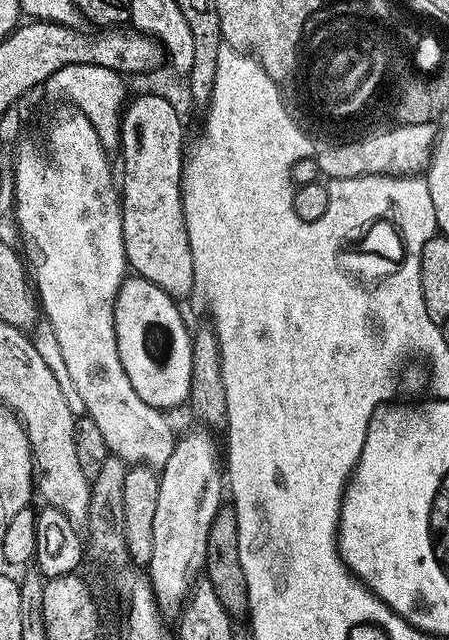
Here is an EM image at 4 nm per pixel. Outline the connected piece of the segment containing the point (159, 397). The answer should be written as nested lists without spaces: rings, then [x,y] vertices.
[[[132,275],[125,280],[124,286],[118,291],[118,299],[116,300],[116,314],[114,315],[114,323],[116,324],[116,334],[118,335],[118,355],[122,355],[122,367],[126,367],[126,375],[130,375],[130,383],[134,383],[134,391],[138,391],[138,395],[146,403],[150,403],[150,407],[161,411],[169,411],[168,409],[176,409],[179,405],[187,406],[188,396],[191,393],[191,376],[193,374],[194,347],[192,346],[193,330],[188,330],[188,325],[184,322],[184,317],[180,314],[181,306],[170,295],[166,295],[166,291],[162,291],[152,281],[147,281],[141,277]]]

